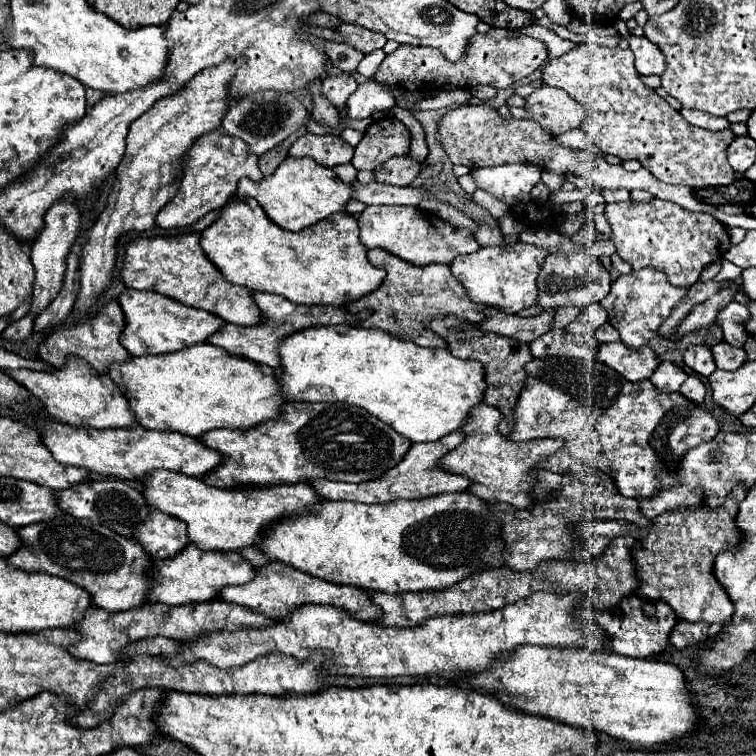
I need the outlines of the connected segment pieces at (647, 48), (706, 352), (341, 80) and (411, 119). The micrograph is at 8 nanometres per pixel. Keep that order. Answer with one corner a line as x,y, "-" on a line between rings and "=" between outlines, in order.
630,35
628,39
630,49
636,57
636,71
640,75
662,75
666,69
666,61
662,51
650,43
646,37
634,37
=
690,345
690,347
684,351
684,363
686,363
692,371
696,371
696,373
700,373
700,375
704,375
704,377
708,377
710,373
716,371
712,351
710,351
710,347
706,347
706,345
=
342,73
342,75
334,75
334,77
326,77
322,81
322,95
334,105
334,107
344,107
348,97
356,91
358,83
356,79
352,79
352,75
=
395,105
390,111
390,116
396,117
409,129
412,135
412,143
410,143
410,153
408,157
412,157
418,163
424,163
426,155
428,155
428,147
426,147
425,132
420,122
411,114
410,111
397,107

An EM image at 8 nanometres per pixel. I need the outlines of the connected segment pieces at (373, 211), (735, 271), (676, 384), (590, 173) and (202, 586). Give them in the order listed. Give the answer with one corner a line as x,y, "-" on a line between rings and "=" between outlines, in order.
370,205
358,217
358,225
360,241
368,251
378,247
412,265
450,263
456,255
472,253
480,247
470,229
456,227
450,221
412,205
=
726,259
722,260
722,267
719,273
714,277
715,281
737,280
740,278
742,269
=
662,361
650,381
654,383
654,387
658,391
678,391
686,377
688,375
686,375
686,371
682,367
678,367
672,361
=
462,105
456,109
450,109
438,129
438,139
444,145
444,151
448,153
450,161
454,165
466,165
466,167
492,167
492,165
504,165
504,163
534,163
540,165
548,171
556,173
574,173
582,175
588,181
592,181
596,187
602,189
644,189
650,191
658,199
666,199
672,203
682,205
688,211
706,211
706,213
716,213
716,205
702,203
696,199
694,191
690,187
680,187
680,185
670,185
662,183
660,179
652,177
648,169
638,169
636,173
628,173
622,165
610,165
600,153
590,153
586,149
566,149
562,147
554,135
544,131
536,121
532,119
514,119
510,117
504,121
500,113
488,105
=
188,545
172,559
154,561
152,579
154,585
148,593
150,601
168,603
168,605
186,605
202,603
220,597
220,591
228,585
248,583
256,575
256,569
240,553
220,553
220,551
202,551
196,545

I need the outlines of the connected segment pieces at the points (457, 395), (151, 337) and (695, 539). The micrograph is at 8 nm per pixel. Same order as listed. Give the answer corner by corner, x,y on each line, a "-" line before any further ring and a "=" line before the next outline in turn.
328,325
320,329
304,329
294,333
280,345
282,369
280,383
288,401
310,403
348,403
366,409
380,421
388,423
396,433
408,437
412,443
438,441
444,435
460,429
468,419
468,411
482,403
484,395
484,367
478,361
454,357
448,349
420,347
412,341
398,339
380,329
364,329
352,325
=
126,289
120,295
118,303
126,317
126,327
122,331
120,341
126,347
126,351
134,357
136,355
160,355
160,353
170,353
170,351
174,353
184,347
190,347
194,343
204,343
204,341
208,341
208,337
222,331
222,327
226,325
224,319
220,319
208,311
182,305
180,301
158,295
154,291
=
736,485
732,493
726,497
726,501
712,509
712,507
680,507
676,511
664,513
656,519
652,519
652,527
646,529
634,529
634,537
640,541
641,545
632,550
632,557
636,564
636,576
640,579
638,593
640,597
654,599
654,601
666,601
680,619
686,621
706,621
706,623
718,623
718,625
728,625
734,615
734,605
732,599
728,597
726,589
716,581
714,577
714,561
720,551
726,551
730,547
736,547
738,541
742,541
742,533
736,525
736,513
738,505
744,501
748,495
748,489
744,485

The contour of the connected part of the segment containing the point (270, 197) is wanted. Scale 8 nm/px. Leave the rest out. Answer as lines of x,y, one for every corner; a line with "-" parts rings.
288,157
278,165
278,169
272,175
264,177
262,181
252,181
248,177
240,179
236,197
256,199
264,209
264,213
278,227
286,231
300,231
304,227
314,225
316,221
330,217
332,213
344,211
344,205
350,199
350,185
340,181
330,167
322,167
314,159

